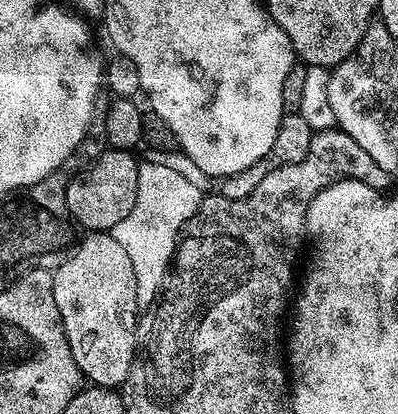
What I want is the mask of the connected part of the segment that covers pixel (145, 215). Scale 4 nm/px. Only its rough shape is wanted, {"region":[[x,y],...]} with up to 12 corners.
{"region":[[138,164],[136,205],[109,235],[147,305],[203,192],[168,165]]}

